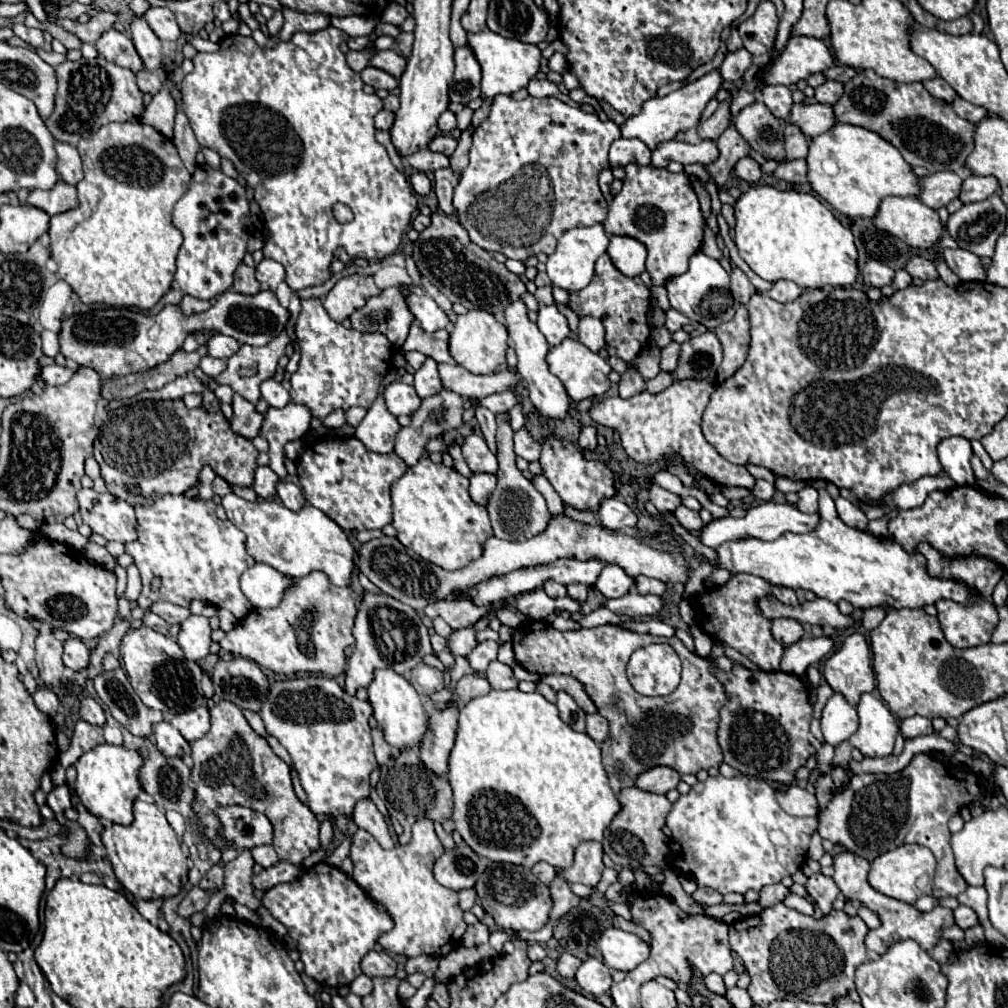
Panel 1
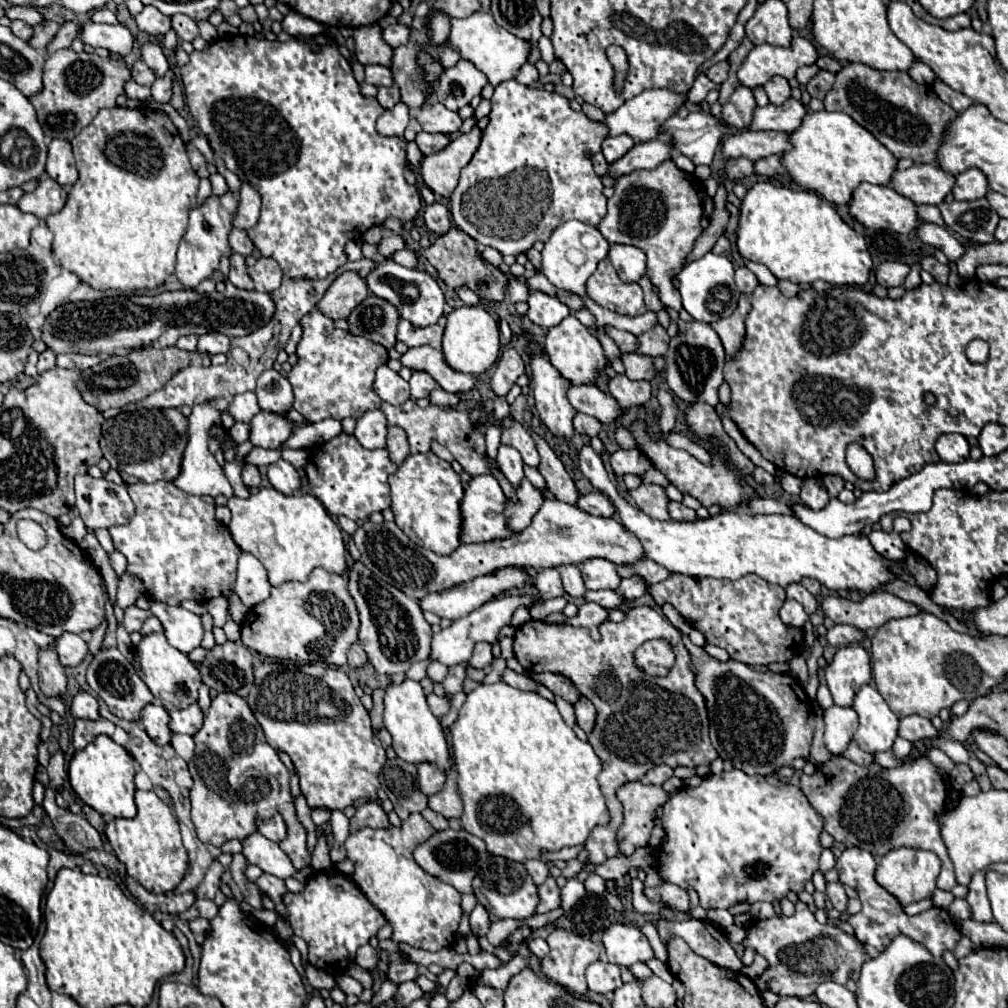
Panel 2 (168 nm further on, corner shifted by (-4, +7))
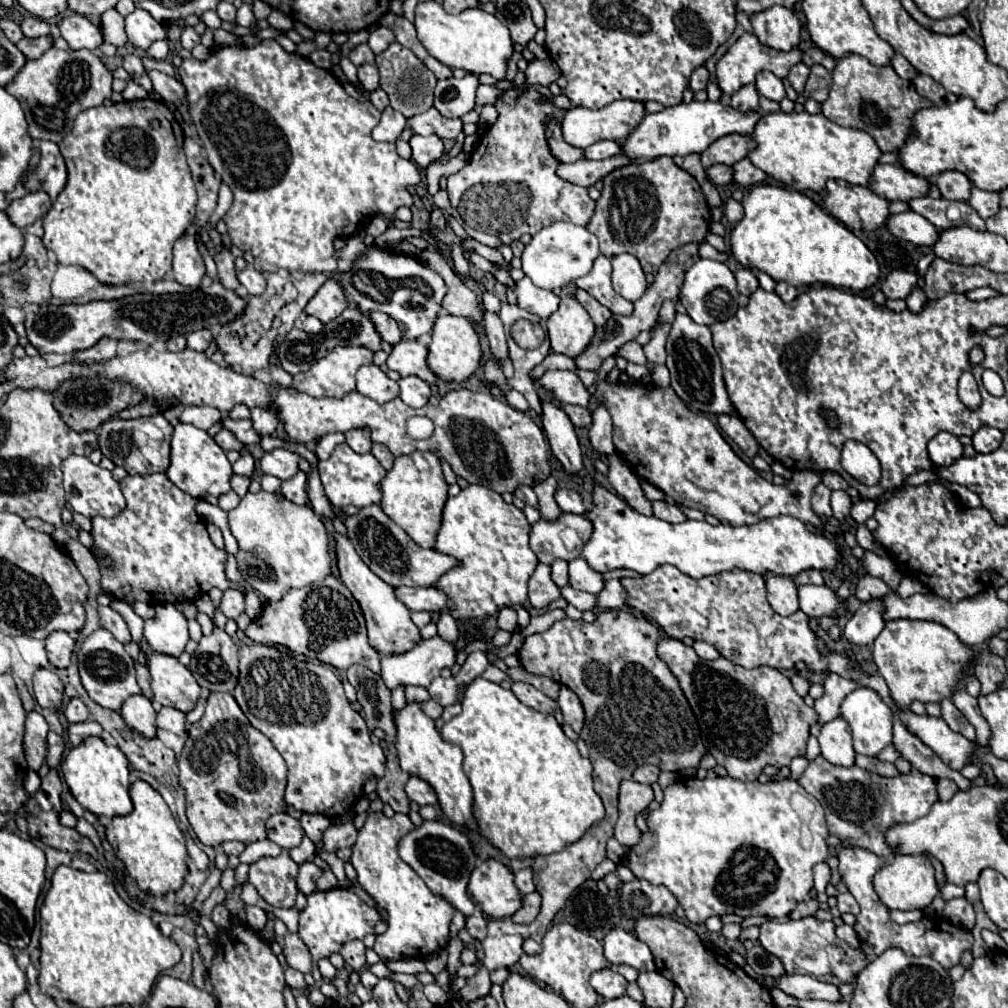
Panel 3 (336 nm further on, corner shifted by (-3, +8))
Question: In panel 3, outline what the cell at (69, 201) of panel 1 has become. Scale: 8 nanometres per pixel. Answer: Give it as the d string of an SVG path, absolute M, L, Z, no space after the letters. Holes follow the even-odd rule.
M27 193L21 199L15 199L5 213L9 215L11 223L19 229L25 229L27 225L35 223L39 217L43 217L51 209L51 199L47 193Z

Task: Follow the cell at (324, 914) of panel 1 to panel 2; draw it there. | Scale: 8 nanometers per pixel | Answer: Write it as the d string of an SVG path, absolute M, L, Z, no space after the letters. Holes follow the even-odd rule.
M316 870L308 876L302 892L286 892L282 902L288 908L294 934L308 944L308 962L330 976L344 974L354 962L358 948L386 924L384 914L364 896L356 882L340 870Z

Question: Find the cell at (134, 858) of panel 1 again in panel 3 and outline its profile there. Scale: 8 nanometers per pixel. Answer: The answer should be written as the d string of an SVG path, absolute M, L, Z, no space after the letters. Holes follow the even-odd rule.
M141 779L131 783L129 795L133 799L133 811L129 815L113 817L111 824L105 829L108 842L143 893L163 897L169 891L179 891L187 875L189 855L185 847L185 837L175 817L171 815L163 797Z

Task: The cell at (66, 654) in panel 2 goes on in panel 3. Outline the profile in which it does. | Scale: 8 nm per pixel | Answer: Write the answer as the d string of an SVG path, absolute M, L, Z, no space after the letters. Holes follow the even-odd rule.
M55 631L45 639L45 649L49 663L55 667L67 667L71 663L75 641L65 631Z

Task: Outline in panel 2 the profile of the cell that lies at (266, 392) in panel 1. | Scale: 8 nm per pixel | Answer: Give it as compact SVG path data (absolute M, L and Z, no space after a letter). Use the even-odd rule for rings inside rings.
M266 370L260 378L258 378L258 386L256 386L256 396L258 396L258 404L262 410L268 412L286 412L292 408L292 388L288 378L284 378L280 372Z

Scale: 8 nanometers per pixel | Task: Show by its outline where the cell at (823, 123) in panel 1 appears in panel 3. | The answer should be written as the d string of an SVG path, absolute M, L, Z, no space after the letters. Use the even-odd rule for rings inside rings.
M691 101L691 103L679 103L673 107L667 107L657 113L647 113L637 129L633 129L625 141L621 141L621 153L631 159L657 159L663 155L669 157L685 157L689 153L703 153L713 141L717 141L723 135L729 133L741 133L747 135L753 131L753 127L759 121L757 111L737 111L731 105L713 103L713 101Z

